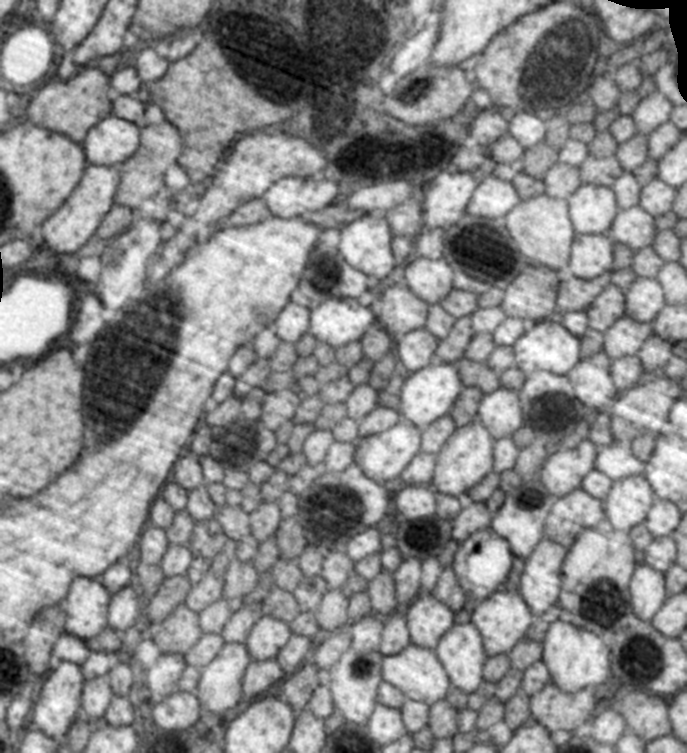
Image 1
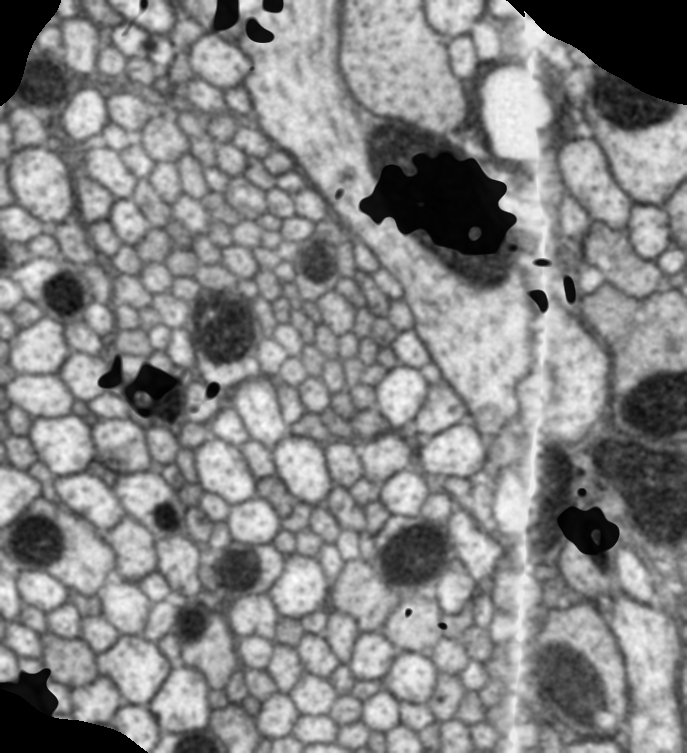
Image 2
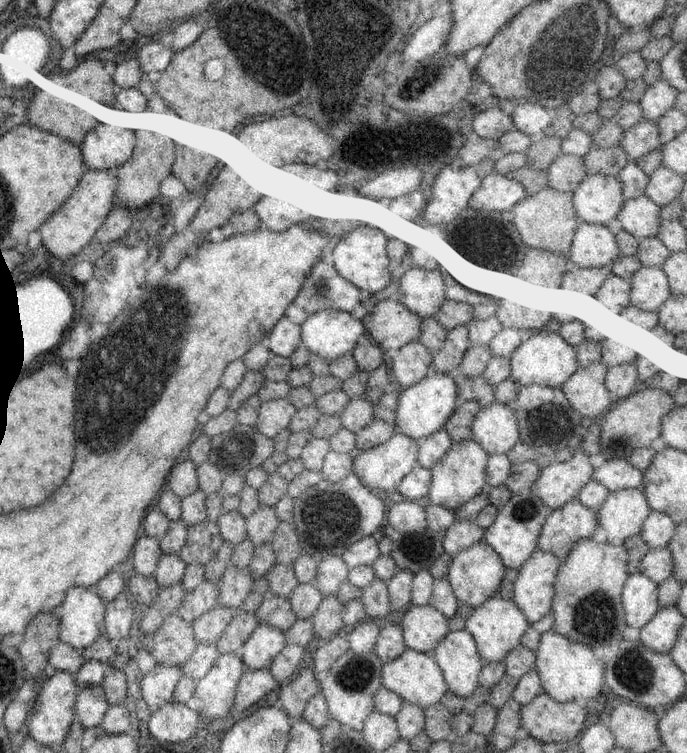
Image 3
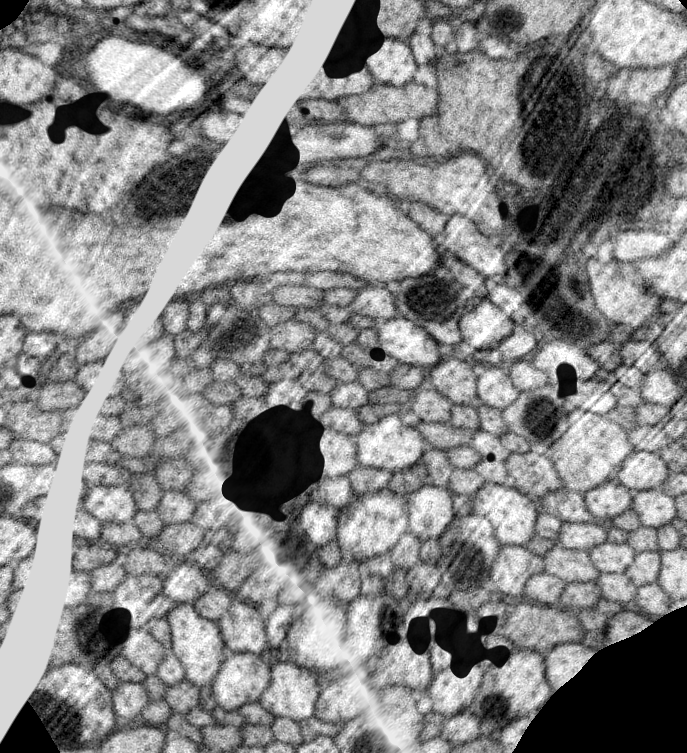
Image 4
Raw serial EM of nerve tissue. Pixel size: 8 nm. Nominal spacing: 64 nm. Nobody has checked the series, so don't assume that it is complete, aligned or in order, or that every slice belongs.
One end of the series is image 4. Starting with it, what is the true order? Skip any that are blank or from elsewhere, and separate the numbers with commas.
4, 1, 3, 2

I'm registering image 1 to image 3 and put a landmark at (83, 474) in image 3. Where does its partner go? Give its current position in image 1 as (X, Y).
(88, 461)

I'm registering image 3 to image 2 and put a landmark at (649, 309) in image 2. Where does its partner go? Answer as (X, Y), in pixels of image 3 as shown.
(185, 102)

